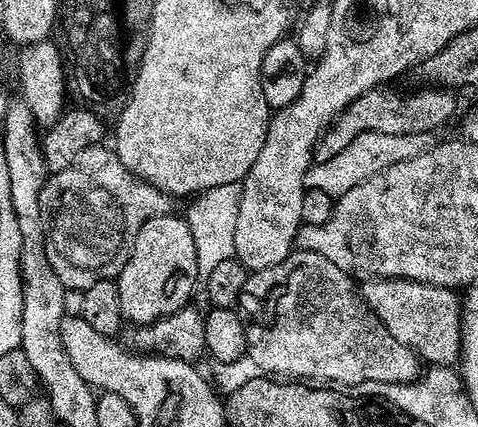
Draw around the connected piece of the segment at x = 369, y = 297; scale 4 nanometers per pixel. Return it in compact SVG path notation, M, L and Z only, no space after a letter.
M378 277L360 281L360 296L380 316L380 322L402 344L410 347L429 366L455 366L462 357L462 301L445 285L407 281L401 277Z

